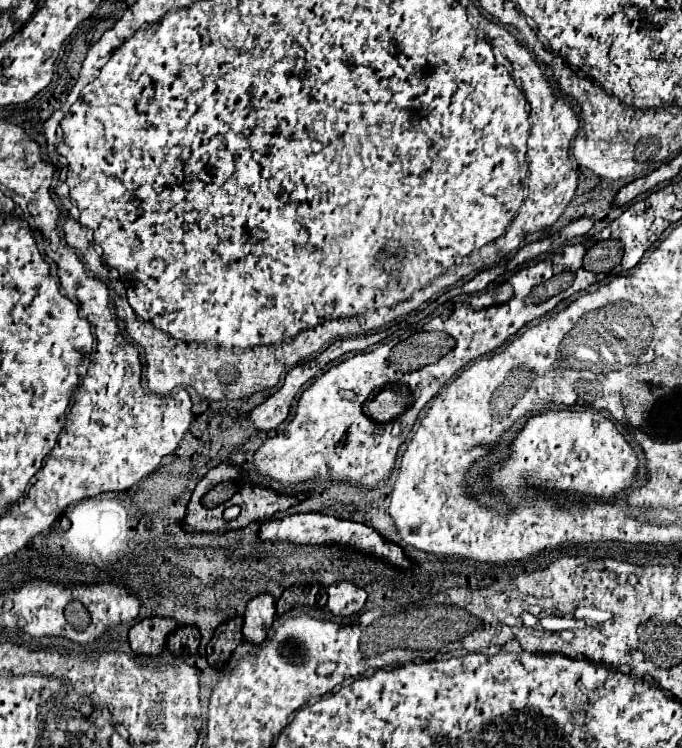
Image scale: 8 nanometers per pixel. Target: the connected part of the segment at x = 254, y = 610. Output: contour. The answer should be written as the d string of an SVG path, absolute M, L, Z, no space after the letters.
M268 595L254 597L248 603L248 609L244 615L244 627L242 627L248 643L262 645L266 641L268 629L274 623L274 617L276 617L276 601Z

